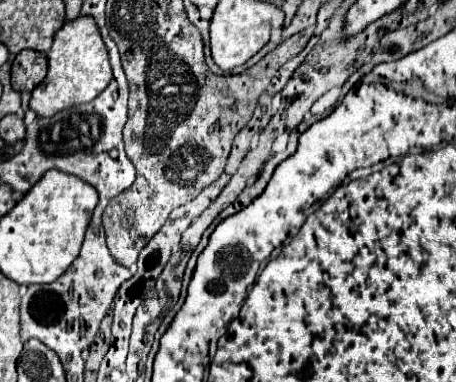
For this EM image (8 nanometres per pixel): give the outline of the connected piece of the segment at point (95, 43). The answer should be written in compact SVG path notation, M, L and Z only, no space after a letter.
M77 17L67 21L53 39L53 45L47 53L49 57L49 73L47 77L33 89L29 109L37 113L37 117L53 117L55 113L93 101L111 81L111 65L107 57L107 49L101 41L99 29L93 19Z

